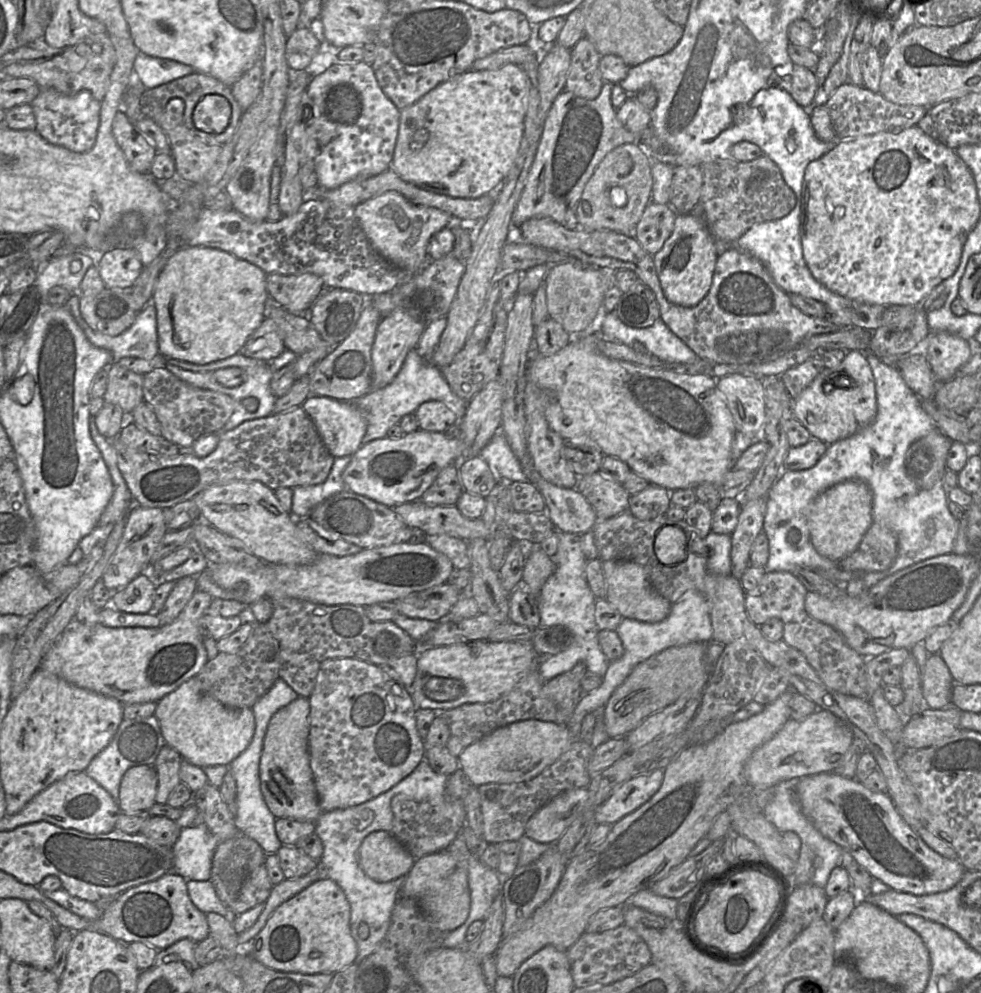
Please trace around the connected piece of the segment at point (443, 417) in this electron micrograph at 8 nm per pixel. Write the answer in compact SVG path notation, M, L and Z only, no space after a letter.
M427 401L415 411L419 429L428 432L444 432L449 426L458 423L456 414L441 401Z

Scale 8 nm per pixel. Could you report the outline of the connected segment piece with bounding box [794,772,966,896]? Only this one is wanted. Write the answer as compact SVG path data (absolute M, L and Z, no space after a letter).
M834 772L800 778L794 788L804 815L817 830L847 851L853 859L890 889L916 896L936 894L954 887L965 873L958 859L948 859L931 848L901 817L893 801L883 792L873 792L855 778L846 778Z

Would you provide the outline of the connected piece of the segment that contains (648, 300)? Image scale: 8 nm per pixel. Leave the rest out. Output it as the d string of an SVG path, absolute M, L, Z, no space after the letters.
M640 280L622 294L615 311L624 324L633 328L652 326L660 318L654 292Z

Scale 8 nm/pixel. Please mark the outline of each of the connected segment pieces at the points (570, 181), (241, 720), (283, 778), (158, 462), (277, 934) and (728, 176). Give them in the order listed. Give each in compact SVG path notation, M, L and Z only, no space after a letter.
M604 81L599 96L591 100L566 90L556 97L546 116L534 162L512 214L513 231L531 218L548 217L563 225L567 211L575 209L596 167L618 146L638 143L652 157L670 156L650 127L634 134L623 126L611 103L612 86Z
M195 677L157 701L157 718L165 743L176 750L182 759L204 768L229 765L249 745L255 721L251 708L229 708L199 688Z
M298 696L280 708L268 723L259 762L259 779L264 801L276 819L315 823L322 813L309 763L309 712L309 699Z
M302 406L273 413L270 416L248 420L230 431L221 431L216 449L206 457L199 458L191 451L166 456L158 453L129 448L118 436L111 439L117 453L117 465L135 505L145 508L166 509L190 500L202 490L233 481L259 481L272 490L281 487L295 488L322 483L328 476L334 457L324 445L312 420Z
M325 878L320 879L303 889L301 892L291 897L280 906L278 906L271 916L268 918L265 926L261 931L251 940L250 944L242 949L241 951L246 951L251 957L262 963L263 965L272 968L276 971L282 972L298 972L302 974L316 974L316 973L331 973L334 974L348 967L356 960L358 955L358 946L356 941L351 935L350 930L350 905L345 896L345 893L340 888L340 886L332 879Z
M762 154L749 162L737 161L732 157L719 158L697 166L701 167L703 175L698 205L701 207L701 217L714 239L736 245L737 240L753 225L780 219L795 207L794 192L785 183L777 164L766 155Z

